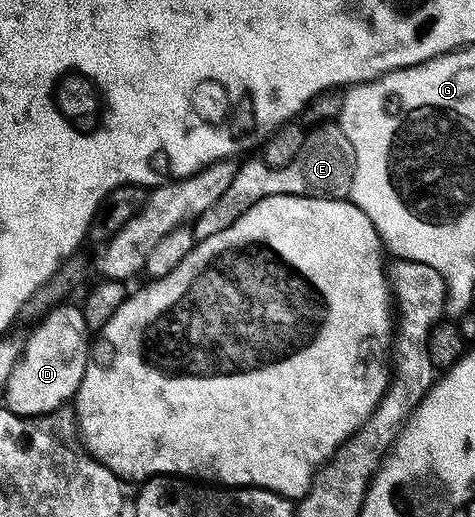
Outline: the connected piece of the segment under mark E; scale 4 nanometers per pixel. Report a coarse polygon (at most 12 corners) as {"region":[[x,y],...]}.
{"region":[[337,121],[286,167],[246,158],[191,229],[203,240],[263,197],[346,198],[356,155]]}

